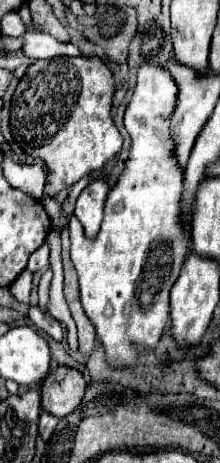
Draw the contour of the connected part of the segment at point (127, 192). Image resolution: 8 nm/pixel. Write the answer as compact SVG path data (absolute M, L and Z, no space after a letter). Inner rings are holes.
M152 61L140 63L136 89L124 113L124 127L130 133L132 149L126 167L106 197L102 229L98 237L90 241L84 237L78 219L70 219L70 251L80 279L82 307L96 329L96 337L106 349L108 363L112 367L134 365L138 359L138 347L156 347L170 313L170 287L176 283L186 257L186 239L182 239L182 227L178 227L178 215L182 215L184 167L178 167L178 163L174 163L174 155L170 155L174 149L174 137L170 135L170 115L174 111L176 97L178 87L174 77L162 65ZM102 247L118 247L118 261L114 255L114 267L112 253L106 257Z

